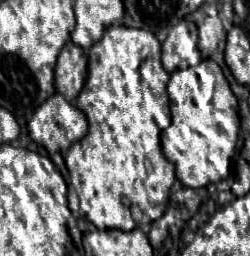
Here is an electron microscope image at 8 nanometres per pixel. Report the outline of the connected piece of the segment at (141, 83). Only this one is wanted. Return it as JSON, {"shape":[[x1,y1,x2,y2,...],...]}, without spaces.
{"shape":[[115,24,115,26,107,28,107,32,103,34,103,40,95,42,95,44,87,50,87,56,89,56,89,74,87,74,87,80,85,80,83,90,81,90,79,96,77,96,77,108,79,108,81,112,85,112,87,122,89,122,89,130,87,130,87,134,85,134,81,140,77,140,77,142,69,148,65,157,65,163,69,171,69,176,71,176,71,185,75,188,77,196,79,196,80,211,89,222,97,226,98,229,133,230,137,224,135,224,135,220,131,218,129,206,131,206,131,204,137,204,143,214,149,214,149,222,157,220,157,218,165,212,169,188,171,188,171,184,175,182,175,166,163,156,161,144,159,144,159,134,161,134,161,130,171,124,169,96,167,96,169,74,165,72,165,68,163,68,163,64,161,63,161,44,159,44,159,40,152,31,142,28,129,28,121,24]]}

